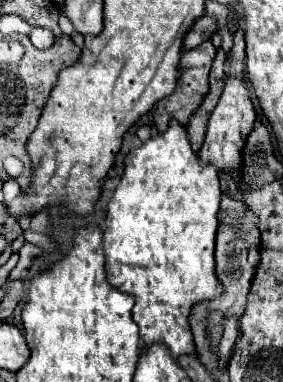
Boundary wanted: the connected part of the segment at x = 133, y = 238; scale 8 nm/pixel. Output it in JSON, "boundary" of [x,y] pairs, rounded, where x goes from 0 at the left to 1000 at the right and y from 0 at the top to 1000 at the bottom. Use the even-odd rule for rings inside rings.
{"boundary":[[[608,314],[580,351],[558,351],[558,356],[530,361],[523,372],[509,372],[502,387],[473,393],[445,414],[438,461],[431,461],[431,471],[424,471],[424,482],[417,482],[389,534],[382,534],[375,602],[367,602],[367,618],[360,618],[360,644],[367,644],[367,670],[375,670],[375,733],[403,754],[417,754],[424,764],[445,764],[445,770],[473,775],[481,796],[466,806],[466,827],[473,827],[473,843],[495,859],[495,885],[502,885],[509,911],[537,906],[537,901],[580,901],[608,921],[615,942],[629,942],[643,927],[678,927],[686,921],[686,885],[678,885],[671,838],[664,838],[678,801],[700,796],[700,791],[721,791],[721,785],[756,785],[756,780],[770,780],[792,764],[784,743],[763,728],[763,686],[756,686],[756,623],[763,623],[763,597],[770,597],[763,560],[770,560],[770,545],[777,545],[777,513],[784,513],[784,503],[777,503],[770,455],[756,450],[756,440],[714,440],[714,429],[700,429],[700,403],[686,403],[678,387],[671,387],[657,335]]]}

